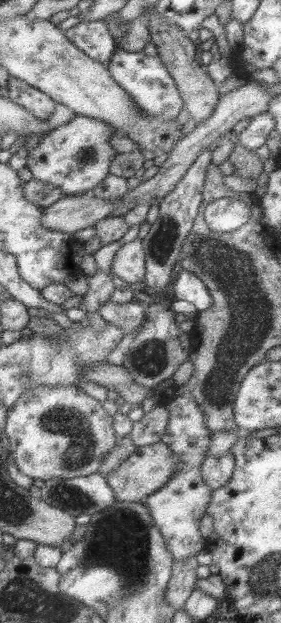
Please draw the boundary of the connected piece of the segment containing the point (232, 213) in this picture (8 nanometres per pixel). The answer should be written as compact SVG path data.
M239 199L215 200L203 209L205 222L216 232L235 231L251 218L249 205Z

